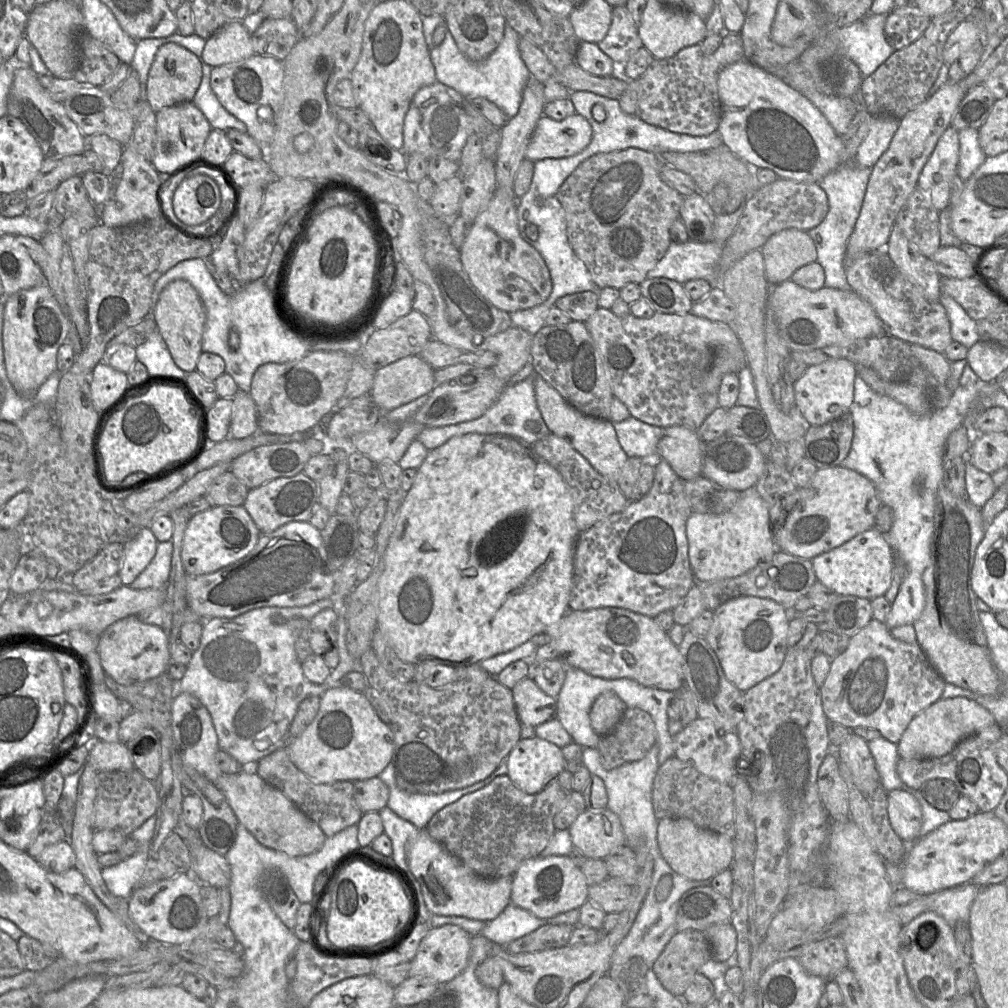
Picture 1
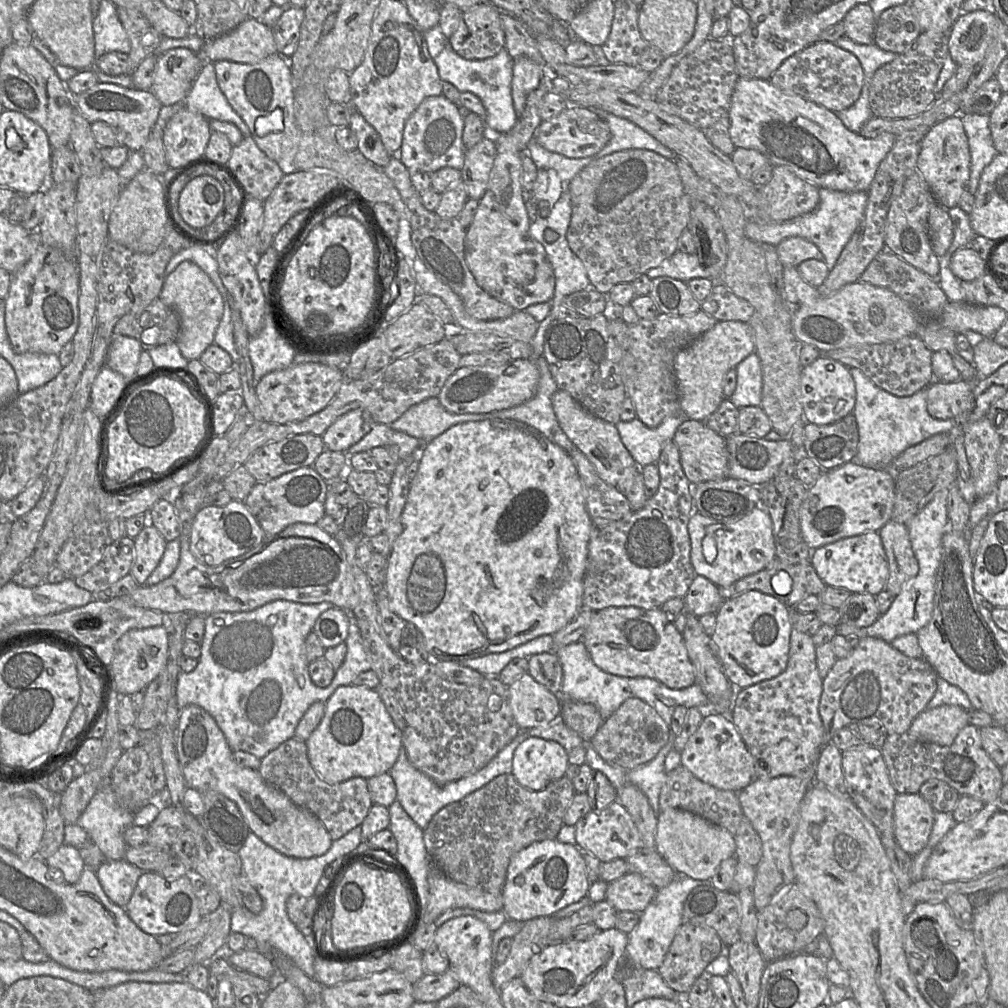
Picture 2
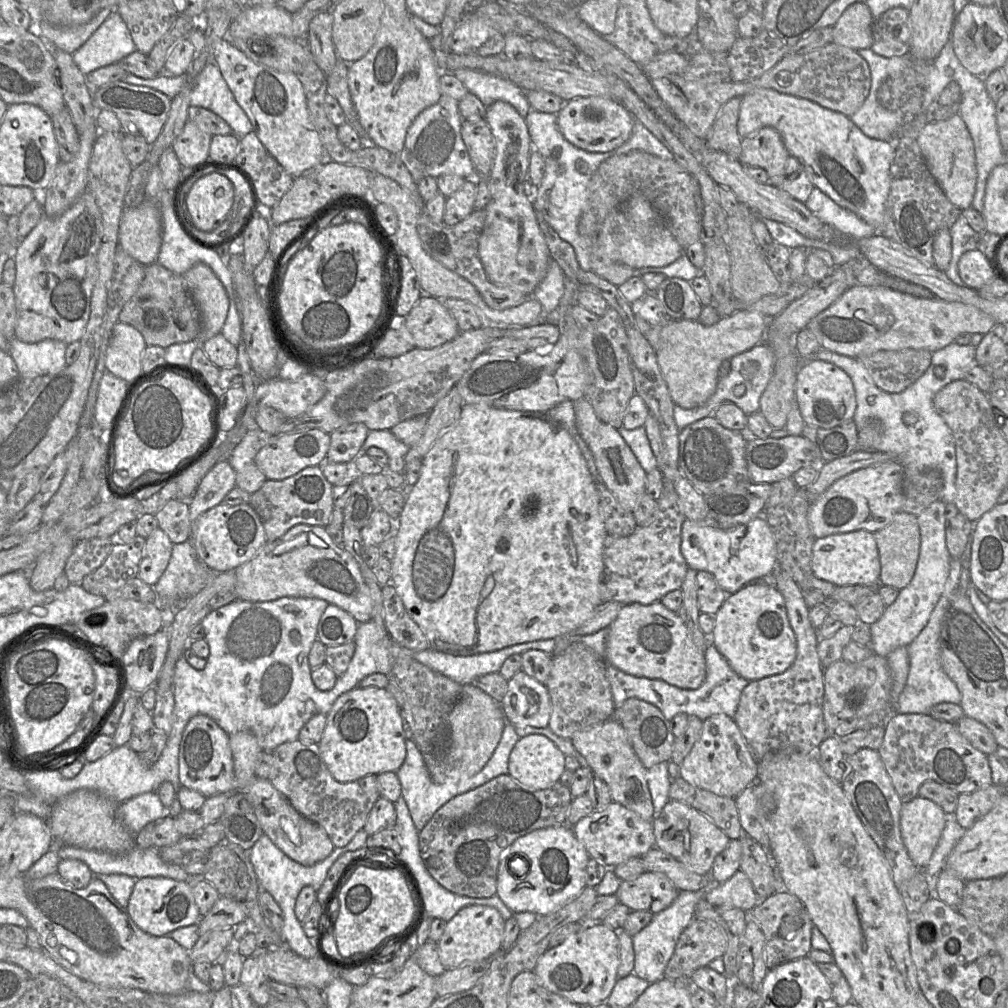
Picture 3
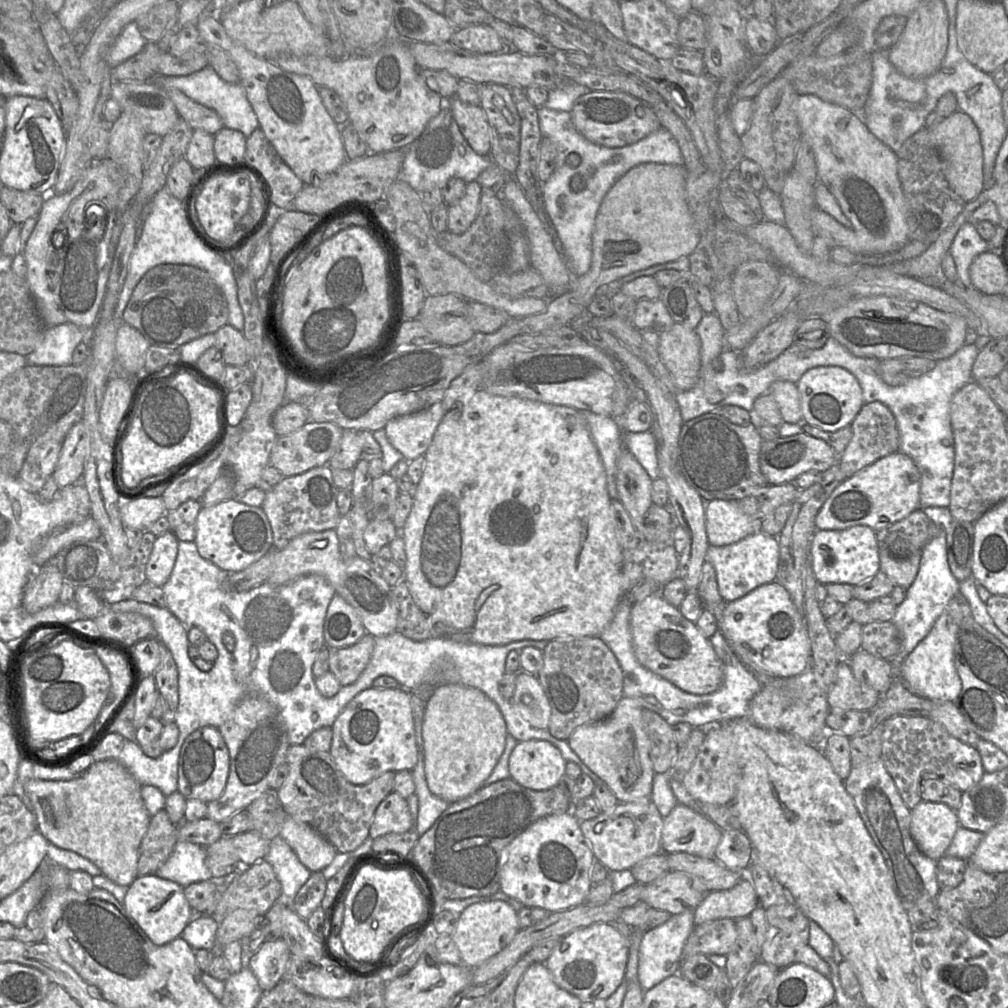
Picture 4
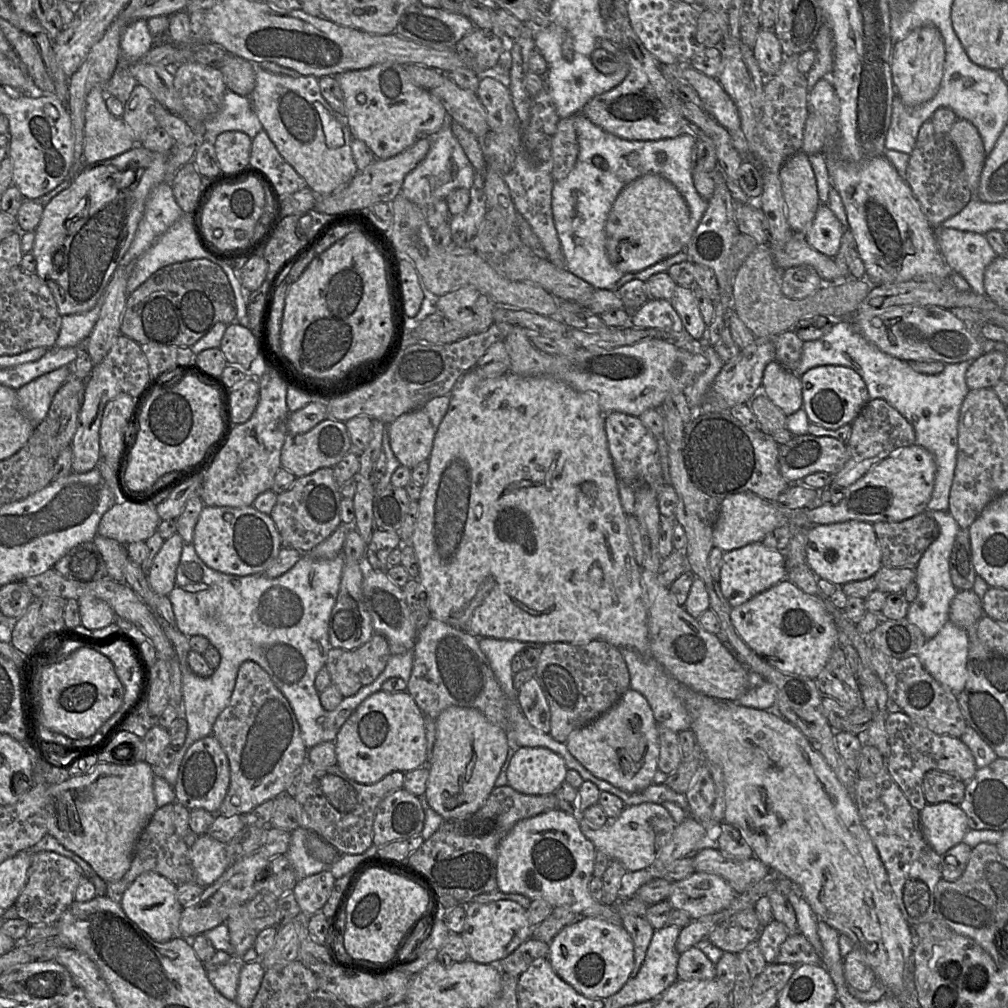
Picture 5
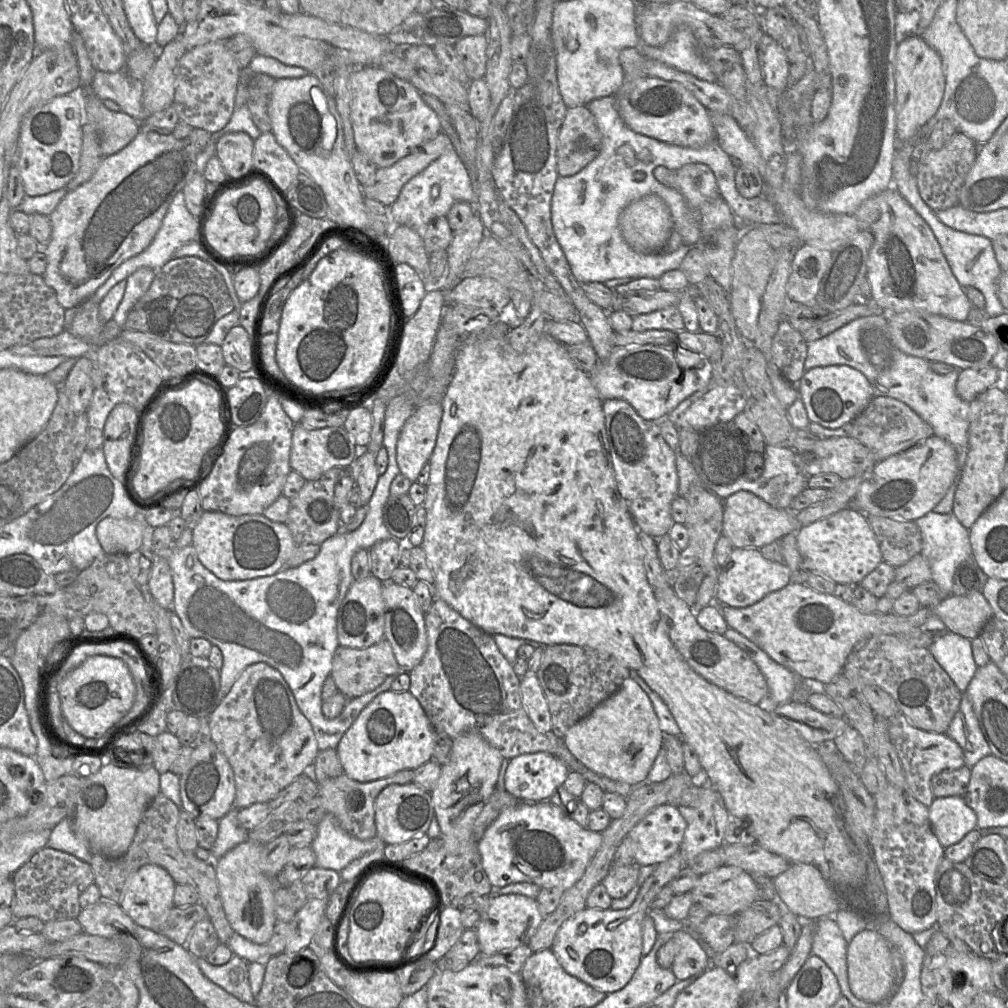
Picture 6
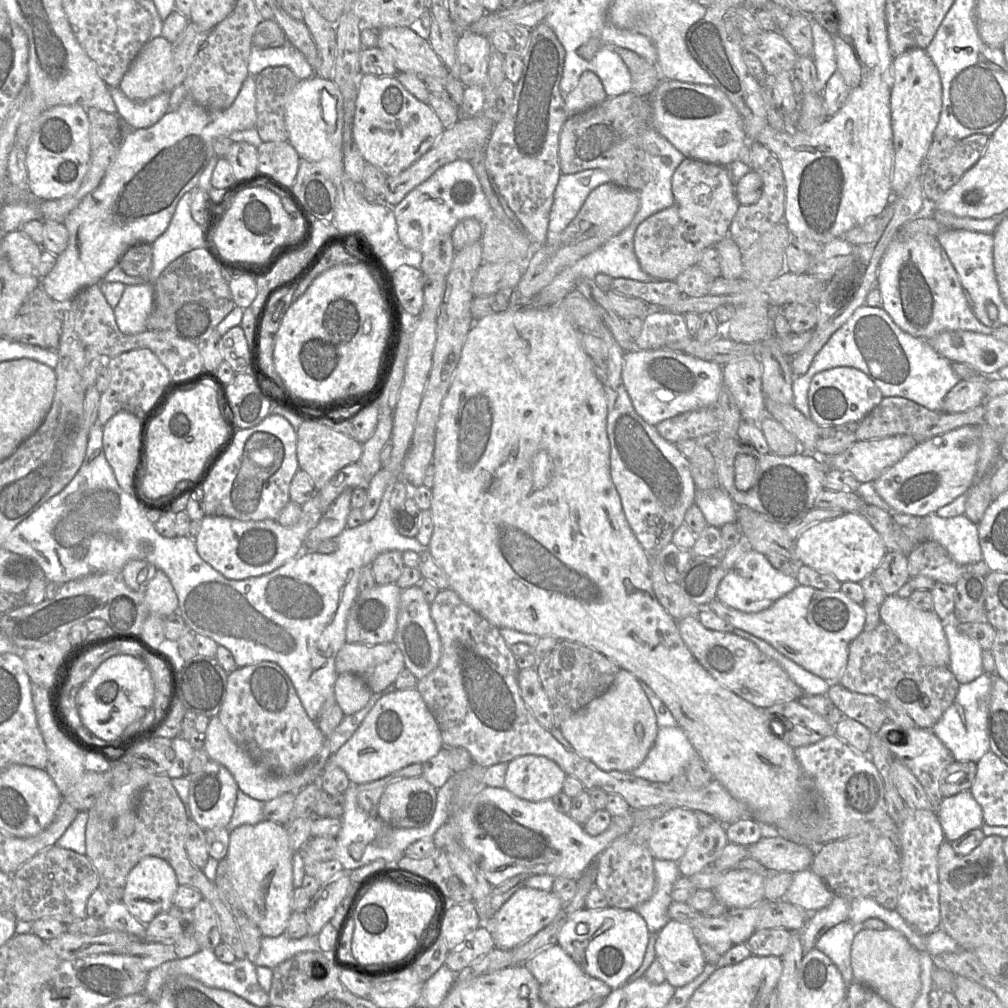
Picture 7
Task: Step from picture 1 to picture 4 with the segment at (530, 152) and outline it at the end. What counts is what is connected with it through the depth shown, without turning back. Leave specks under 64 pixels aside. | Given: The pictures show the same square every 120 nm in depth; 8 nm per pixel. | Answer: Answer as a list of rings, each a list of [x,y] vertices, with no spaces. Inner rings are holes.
[[[588,92],[574,102],[570,114],[575,129],[581,135],[597,145],[610,148],[631,145],[662,128],[649,104],[623,92]]]

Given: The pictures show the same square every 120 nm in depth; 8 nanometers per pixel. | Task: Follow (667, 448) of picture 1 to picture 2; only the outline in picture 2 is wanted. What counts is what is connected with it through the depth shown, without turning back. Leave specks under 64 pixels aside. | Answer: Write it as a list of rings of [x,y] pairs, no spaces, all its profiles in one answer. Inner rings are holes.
[[[685,420],[678,427],[673,441],[679,449],[683,471],[691,483],[699,484],[729,477],[726,437],[710,429],[704,422]]]

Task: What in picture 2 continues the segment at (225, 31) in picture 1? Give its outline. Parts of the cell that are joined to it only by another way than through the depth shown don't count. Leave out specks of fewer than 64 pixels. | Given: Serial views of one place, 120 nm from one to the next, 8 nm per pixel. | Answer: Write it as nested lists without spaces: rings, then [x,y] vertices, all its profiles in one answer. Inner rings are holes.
[[[247,17],[241,24],[239,24],[231,32],[223,34],[219,37],[216,37],[215,39],[213,39],[211,41],[206,41],[206,43],[205,43],[203,49],[202,49],[202,52],[201,53],[196,53],[196,54],[201,54],[202,60],[206,60],[206,61],[209,61],[211,63],[215,63],[215,62],[222,61],[222,60],[227,60],[227,61],[232,61],[232,62],[236,62],[236,63],[256,64],[256,63],[261,62],[262,60],[266,59],[267,57],[270,57],[272,55],[277,54],[277,48],[276,48],[272,28],[269,27],[269,26],[266,26],[265,24],[263,24],[259,19],[254,19],[254,18]]]

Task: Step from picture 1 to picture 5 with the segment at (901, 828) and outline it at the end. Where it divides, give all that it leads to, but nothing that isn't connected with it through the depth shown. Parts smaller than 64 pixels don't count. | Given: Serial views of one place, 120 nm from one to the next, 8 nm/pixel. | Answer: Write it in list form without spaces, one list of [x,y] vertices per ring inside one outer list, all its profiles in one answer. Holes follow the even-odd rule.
[[[949,802],[926,804],[919,817],[926,842],[940,856],[962,842],[969,830],[965,812]]]

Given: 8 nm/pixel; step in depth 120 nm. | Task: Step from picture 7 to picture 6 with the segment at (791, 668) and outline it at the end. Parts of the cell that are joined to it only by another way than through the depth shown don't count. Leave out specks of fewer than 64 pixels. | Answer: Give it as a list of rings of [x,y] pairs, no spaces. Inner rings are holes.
[[[728,628],[723,635],[745,651],[764,675],[769,688],[769,696],[764,706],[771,708],[791,700],[801,680],[794,672],[774,661],[755,643],[734,629]]]

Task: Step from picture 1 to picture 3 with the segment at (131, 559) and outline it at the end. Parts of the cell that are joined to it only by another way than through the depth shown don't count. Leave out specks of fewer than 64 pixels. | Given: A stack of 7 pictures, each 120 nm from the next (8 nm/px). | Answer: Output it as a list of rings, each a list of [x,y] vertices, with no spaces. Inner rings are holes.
[[[156,528],[147,538],[144,553],[139,564],[138,577],[154,586],[168,566],[173,543],[168,535]]]

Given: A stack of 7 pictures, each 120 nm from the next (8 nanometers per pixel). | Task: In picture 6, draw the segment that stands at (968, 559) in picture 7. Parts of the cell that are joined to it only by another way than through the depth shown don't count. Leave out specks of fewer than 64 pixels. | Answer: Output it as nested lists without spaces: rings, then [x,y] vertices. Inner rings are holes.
[[[957,480],[952,483],[942,500],[933,508],[933,511],[915,520],[923,539],[923,548],[920,553],[930,565],[932,581],[940,588],[942,598],[952,594],[953,578],[957,566],[972,557],[969,529],[965,528],[952,513],[956,488]]]

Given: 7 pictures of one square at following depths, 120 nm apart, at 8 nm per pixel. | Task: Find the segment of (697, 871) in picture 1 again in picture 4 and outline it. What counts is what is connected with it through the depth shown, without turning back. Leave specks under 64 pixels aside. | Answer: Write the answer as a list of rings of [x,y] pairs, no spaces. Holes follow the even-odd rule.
[[[678,803],[670,814],[663,818],[661,852],[689,853],[703,858],[714,858],[722,837],[722,830],[702,813]]]

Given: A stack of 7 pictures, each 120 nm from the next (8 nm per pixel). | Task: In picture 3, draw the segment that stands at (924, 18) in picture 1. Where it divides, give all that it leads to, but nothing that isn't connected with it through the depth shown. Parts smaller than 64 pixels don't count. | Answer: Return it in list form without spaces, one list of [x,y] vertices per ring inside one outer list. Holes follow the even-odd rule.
[[[895,7],[874,20],[870,48],[886,58],[901,57],[909,55],[910,39],[909,10]]]

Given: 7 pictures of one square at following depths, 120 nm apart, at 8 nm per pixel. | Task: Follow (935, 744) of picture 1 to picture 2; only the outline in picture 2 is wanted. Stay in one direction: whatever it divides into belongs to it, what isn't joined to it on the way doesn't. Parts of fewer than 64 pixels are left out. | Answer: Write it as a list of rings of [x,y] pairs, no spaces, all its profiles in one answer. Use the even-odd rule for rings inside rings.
[[[955,705],[923,710],[907,733],[915,740],[950,746],[958,733],[969,724],[967,711]]]

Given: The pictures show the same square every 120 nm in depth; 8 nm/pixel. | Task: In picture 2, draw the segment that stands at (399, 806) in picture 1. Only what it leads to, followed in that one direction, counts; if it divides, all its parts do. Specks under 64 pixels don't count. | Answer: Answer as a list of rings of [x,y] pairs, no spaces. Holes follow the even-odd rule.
[[[519,733],[481,770],[444,785],[440,785],[434,782],[426,774],[415,768],[410,763],[407,757],[407,751],[402,745],[398,760],[389,771],[396,784],[397,801],[399,801],[406,813],[422,830],[426,829],[434,815],[436,815],[445,806],[460,801],[472,792],[485,786],[487,783],[489,783],[499,775],[510,774],[512,772],[514,751],[525,736],[526,733]]]

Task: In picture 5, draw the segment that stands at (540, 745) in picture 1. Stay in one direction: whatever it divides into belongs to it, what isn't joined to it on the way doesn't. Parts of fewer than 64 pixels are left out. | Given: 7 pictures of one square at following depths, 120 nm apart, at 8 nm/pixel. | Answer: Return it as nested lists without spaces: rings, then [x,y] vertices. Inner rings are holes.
[[[519,747],[506,772],[507,785],[523,794],[551,794],[565,780],[567,770],[564,759],[547,748]]]

